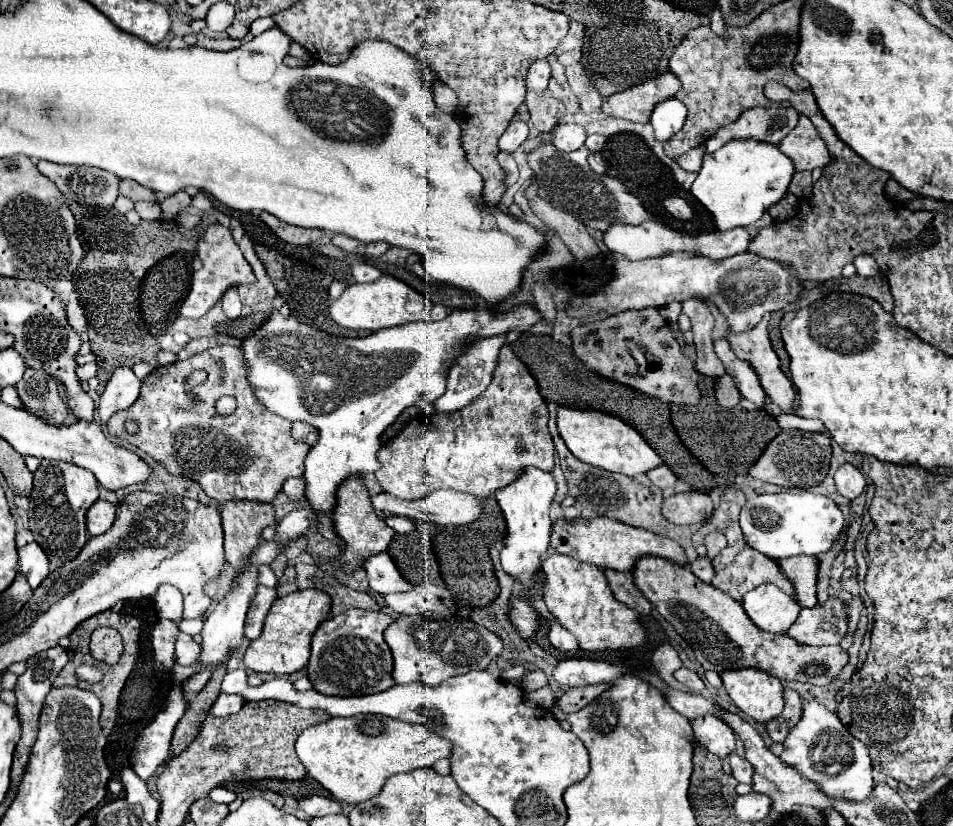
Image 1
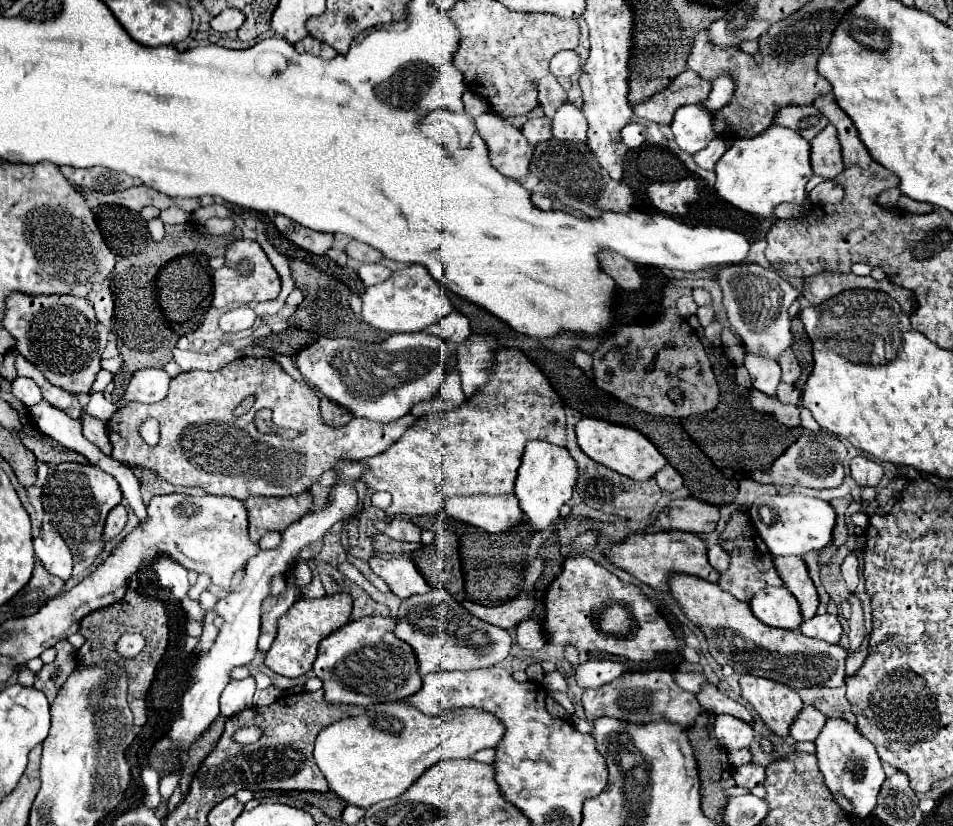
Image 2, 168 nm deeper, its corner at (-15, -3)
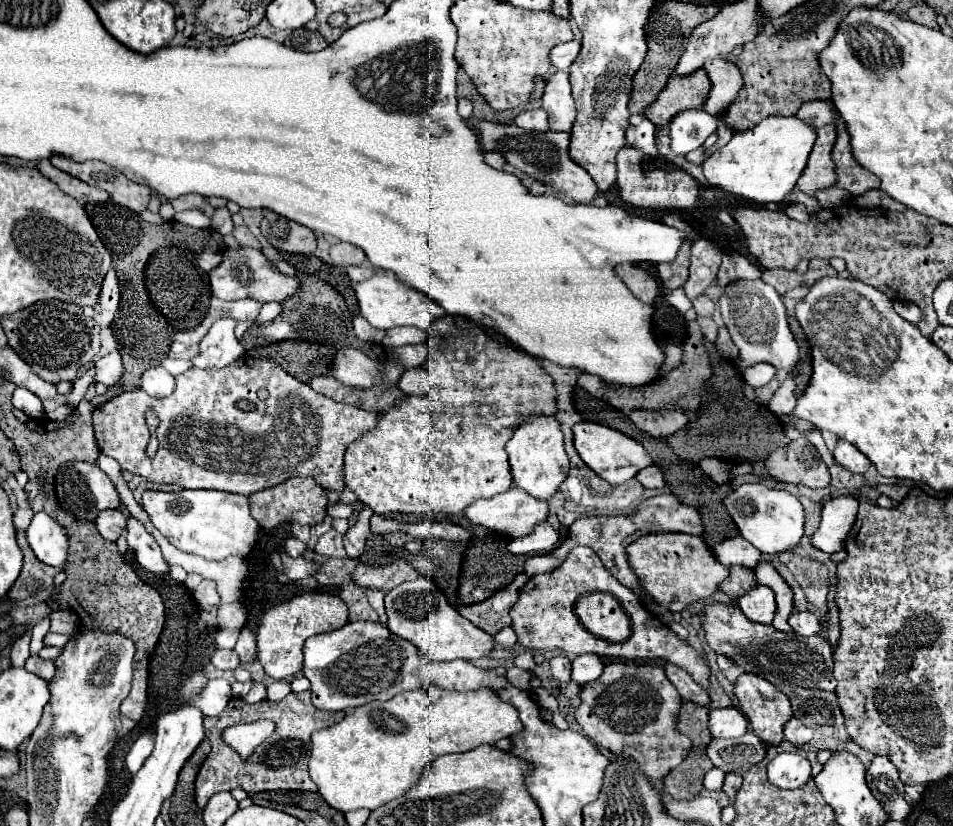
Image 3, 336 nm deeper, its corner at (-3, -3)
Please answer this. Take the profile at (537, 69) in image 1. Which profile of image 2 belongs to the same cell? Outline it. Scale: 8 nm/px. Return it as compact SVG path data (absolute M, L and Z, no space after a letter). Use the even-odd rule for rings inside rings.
M560 51L550 61L550 73L554 77L572 77L580 67L576 51Z

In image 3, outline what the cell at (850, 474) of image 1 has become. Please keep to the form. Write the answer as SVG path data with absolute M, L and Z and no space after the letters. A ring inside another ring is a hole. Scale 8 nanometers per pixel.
M838 439L836 447L834 447L834 459L848 471L864 475L870 469L870 461L868 457L864 457L852 443L848 443L846 439Z

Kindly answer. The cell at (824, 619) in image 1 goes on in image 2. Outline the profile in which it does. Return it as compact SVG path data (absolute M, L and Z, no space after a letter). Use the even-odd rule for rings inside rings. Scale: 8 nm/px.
M816 615L808 621L804 621L800 625L800 631L806 635L806 637L816 637L816 639L822 639L826 643L838 643L840 641L840 635L842 635L842 625L840 625L840 619L836 615Z

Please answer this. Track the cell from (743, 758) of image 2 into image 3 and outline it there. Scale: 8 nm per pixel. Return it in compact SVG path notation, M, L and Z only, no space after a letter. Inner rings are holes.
M746 733L738 739L712 739L706 755L728 773L744 773L766 757L766 747L754 733Z

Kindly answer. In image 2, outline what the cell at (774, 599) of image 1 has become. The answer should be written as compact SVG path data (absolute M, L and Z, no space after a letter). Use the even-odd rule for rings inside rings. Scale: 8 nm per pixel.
M766 587L758 591L750 601L750 609L764 625L770 627L794 631L804 621L796 597L786 587Z

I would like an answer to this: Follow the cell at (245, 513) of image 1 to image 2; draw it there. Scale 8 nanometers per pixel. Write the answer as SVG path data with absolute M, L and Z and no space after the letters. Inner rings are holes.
M306 491L296 497L248 497L244 505L248 509L250 541L258 543L266 531L284 531L288 525L294 523L294 519L300 519L302 515L312 511L312 495Z

